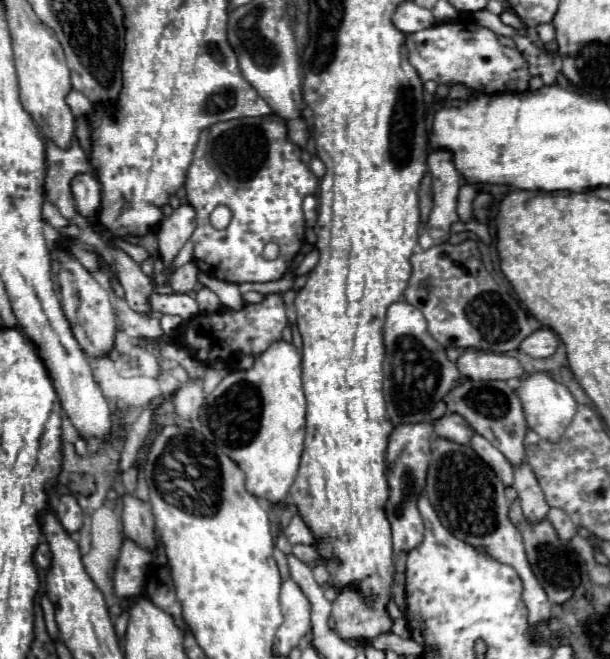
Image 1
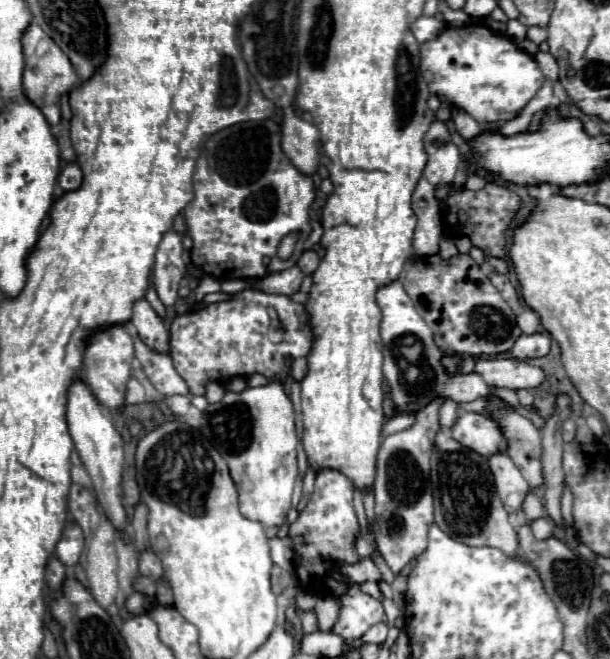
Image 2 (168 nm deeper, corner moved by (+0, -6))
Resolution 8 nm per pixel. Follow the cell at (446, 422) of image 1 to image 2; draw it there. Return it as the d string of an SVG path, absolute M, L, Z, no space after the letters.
M461 414L457 422L451 426L451 436L459 444L475 450L481 456L491 456L495 454L495 450L505 452L507 448L507 442L499 426L495 426L491 418L483 418L481 414Z

